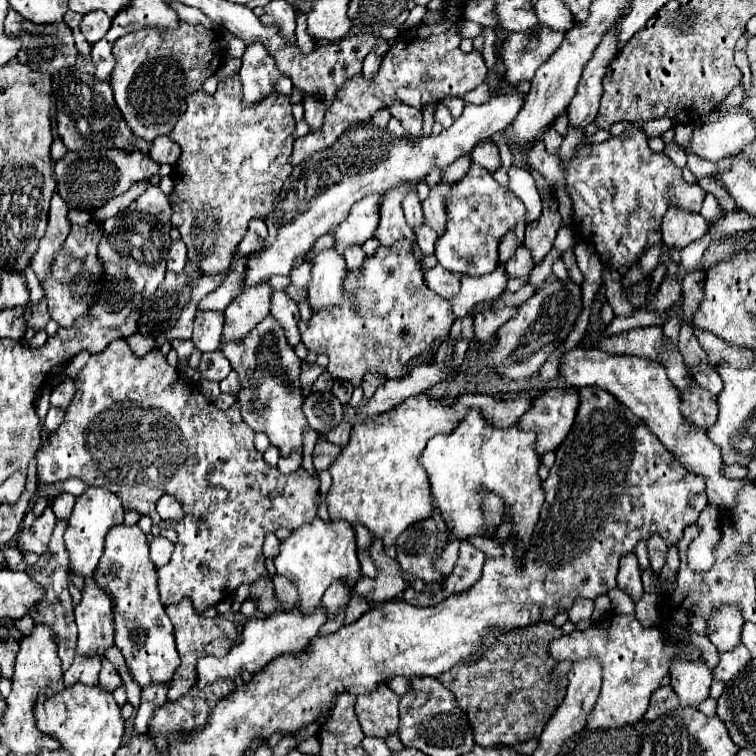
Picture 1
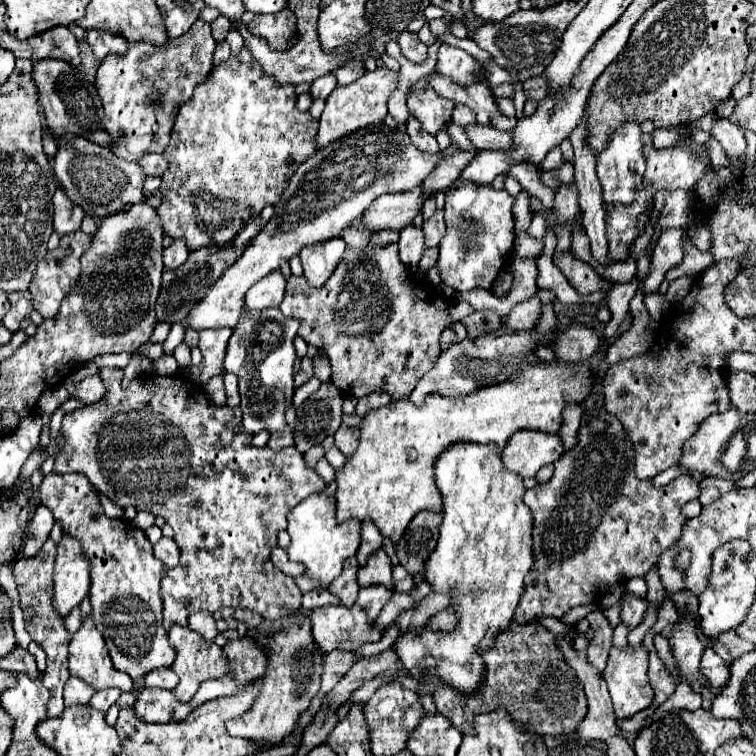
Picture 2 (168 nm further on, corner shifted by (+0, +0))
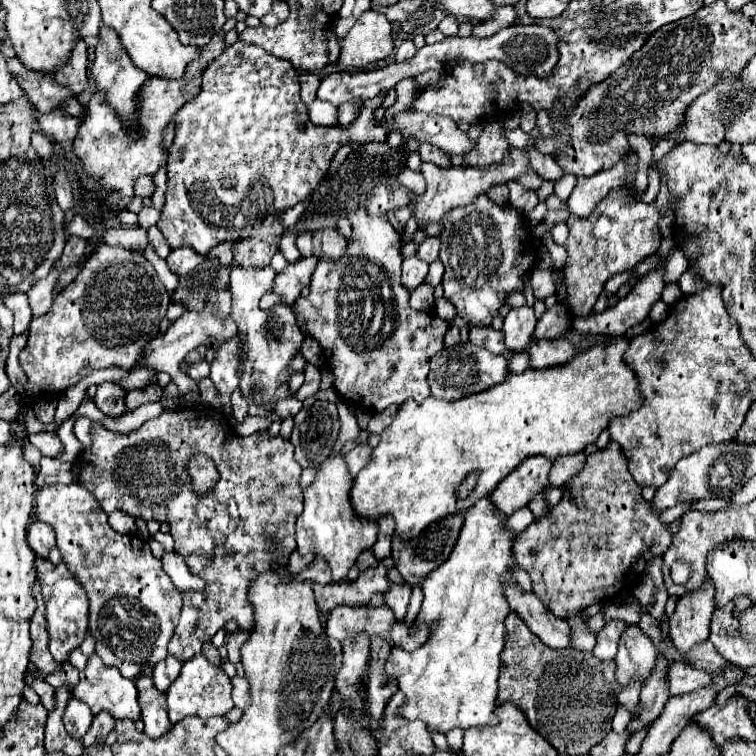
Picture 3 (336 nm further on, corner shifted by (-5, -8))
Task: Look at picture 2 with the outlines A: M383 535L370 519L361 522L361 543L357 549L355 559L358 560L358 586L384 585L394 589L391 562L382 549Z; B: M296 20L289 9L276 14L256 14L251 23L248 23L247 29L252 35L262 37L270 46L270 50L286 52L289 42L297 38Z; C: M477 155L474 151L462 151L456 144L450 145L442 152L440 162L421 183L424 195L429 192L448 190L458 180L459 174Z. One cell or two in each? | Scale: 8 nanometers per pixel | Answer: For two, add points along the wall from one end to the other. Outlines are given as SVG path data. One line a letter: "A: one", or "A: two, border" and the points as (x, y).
A: two, border (381, 548), (373, 552), (366, 562), (359, 566)
B: one
C: one

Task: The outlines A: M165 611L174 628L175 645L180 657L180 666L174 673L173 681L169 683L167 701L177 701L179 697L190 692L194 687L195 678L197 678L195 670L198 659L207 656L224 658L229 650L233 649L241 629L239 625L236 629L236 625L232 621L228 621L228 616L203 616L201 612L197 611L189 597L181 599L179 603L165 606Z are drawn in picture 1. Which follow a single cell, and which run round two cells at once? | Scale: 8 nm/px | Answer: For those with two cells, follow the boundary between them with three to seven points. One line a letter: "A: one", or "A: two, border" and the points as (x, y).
A: one

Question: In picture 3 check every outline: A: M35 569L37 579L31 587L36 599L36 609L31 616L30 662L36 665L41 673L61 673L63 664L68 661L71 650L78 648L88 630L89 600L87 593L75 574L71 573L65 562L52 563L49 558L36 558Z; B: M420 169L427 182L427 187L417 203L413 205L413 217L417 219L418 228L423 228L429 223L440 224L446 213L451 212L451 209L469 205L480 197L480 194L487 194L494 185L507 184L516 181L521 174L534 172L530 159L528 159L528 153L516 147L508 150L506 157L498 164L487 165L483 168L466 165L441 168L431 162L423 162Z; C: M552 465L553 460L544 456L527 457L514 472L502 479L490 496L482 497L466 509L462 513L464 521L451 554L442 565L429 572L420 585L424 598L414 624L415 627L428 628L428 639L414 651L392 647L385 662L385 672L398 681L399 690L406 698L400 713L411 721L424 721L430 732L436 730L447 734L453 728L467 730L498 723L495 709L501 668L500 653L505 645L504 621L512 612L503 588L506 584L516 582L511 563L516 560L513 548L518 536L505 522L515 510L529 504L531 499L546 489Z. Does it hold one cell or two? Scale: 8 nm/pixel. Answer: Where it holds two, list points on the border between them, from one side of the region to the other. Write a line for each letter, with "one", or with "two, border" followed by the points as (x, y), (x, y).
A: two, border (37, 578), (45, 606), (48, 651), (62, 664)
B: one
C: two, border (490, 496), (489, 498), (494, 504), (508, 516)

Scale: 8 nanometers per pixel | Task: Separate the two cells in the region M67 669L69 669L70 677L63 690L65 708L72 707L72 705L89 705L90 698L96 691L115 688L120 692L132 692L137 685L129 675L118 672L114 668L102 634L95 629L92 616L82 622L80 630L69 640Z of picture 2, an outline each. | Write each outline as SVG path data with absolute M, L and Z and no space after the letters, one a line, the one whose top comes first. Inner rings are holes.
M89 616L85 619L77 633L74 633L69 640L69 654L67 658L67 669L70 676L77 677L84 681L96 691L103 691L108 688L118 689L120 692L132 692L136 687L136 681L123 672L118 672L108 654L106 644L104 644L102 634L95 629L93 617Z
M70 676L63 690L63 702L65 708L72 705L89 705L90 698L94 695L94 689L77 677Z

